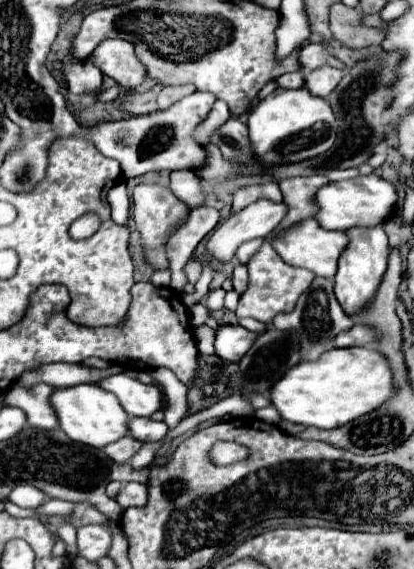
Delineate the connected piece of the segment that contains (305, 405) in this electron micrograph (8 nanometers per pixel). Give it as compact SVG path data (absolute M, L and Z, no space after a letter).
M332 348L326 350L318 360L302 360L300 364L294 364L270 388L270 402L282 420L304 426L336 428L378 408L390 396L394 396L394 392L396 388L392 382L390 364L378 350Z

